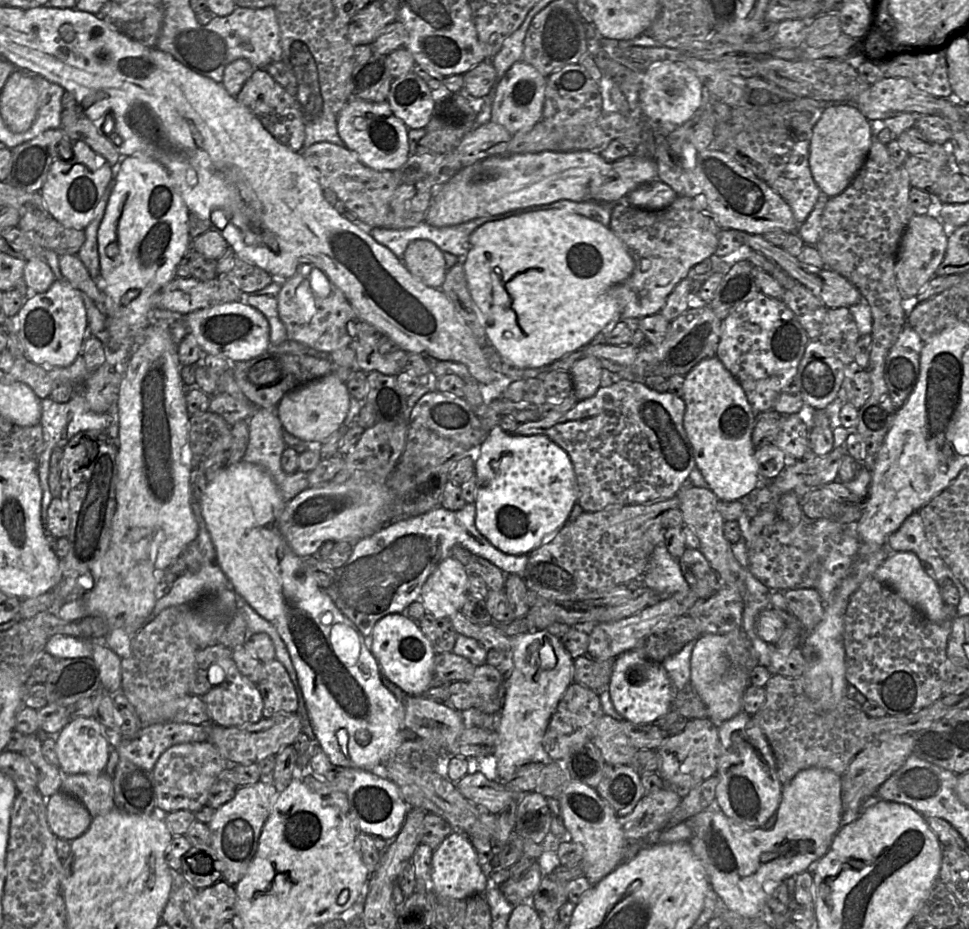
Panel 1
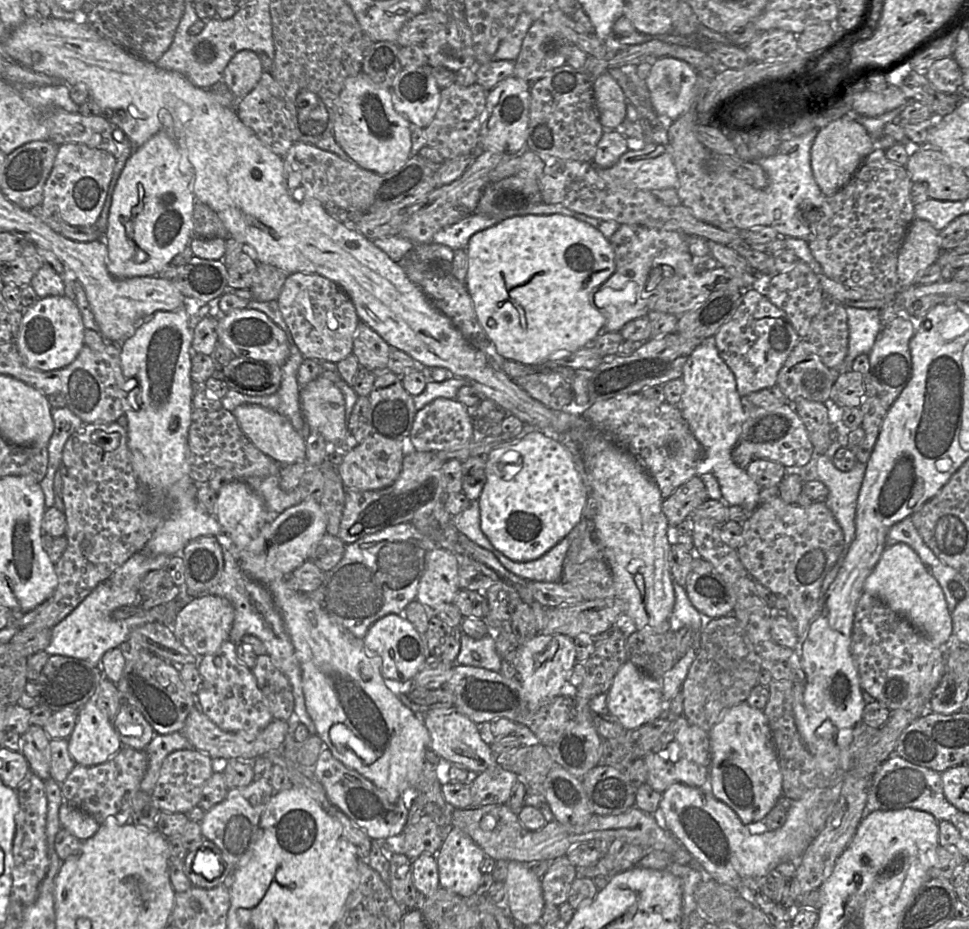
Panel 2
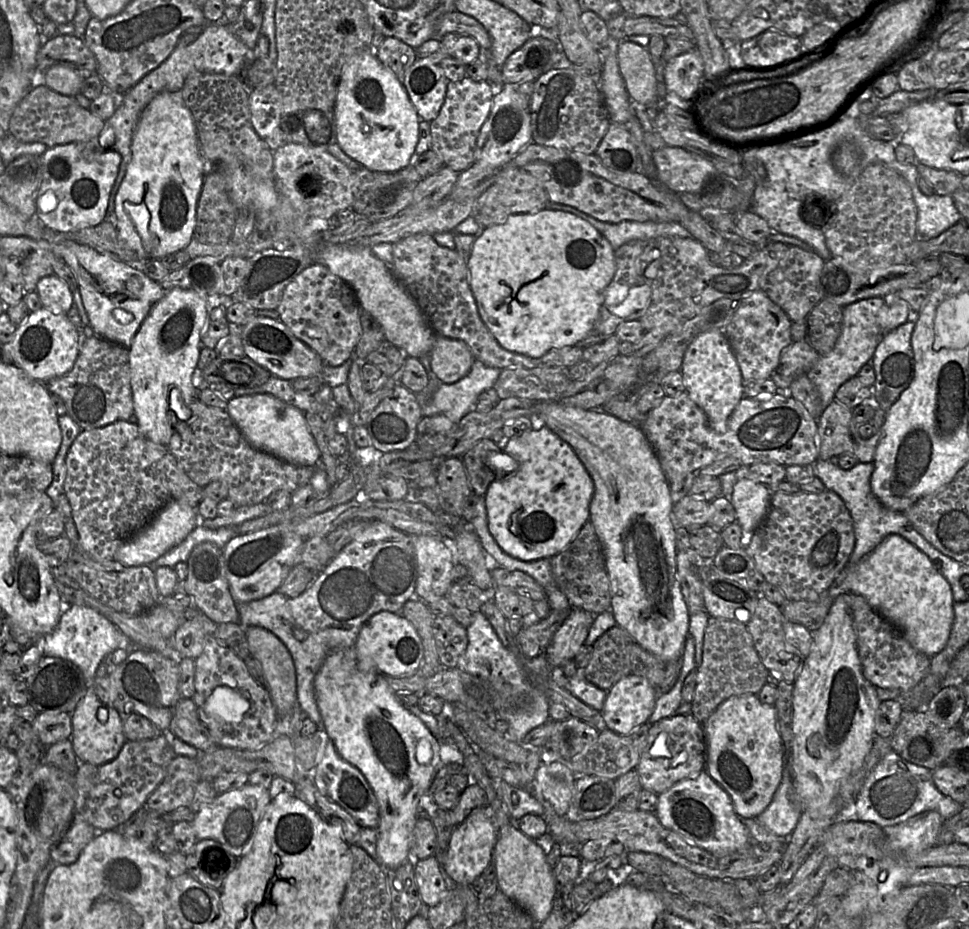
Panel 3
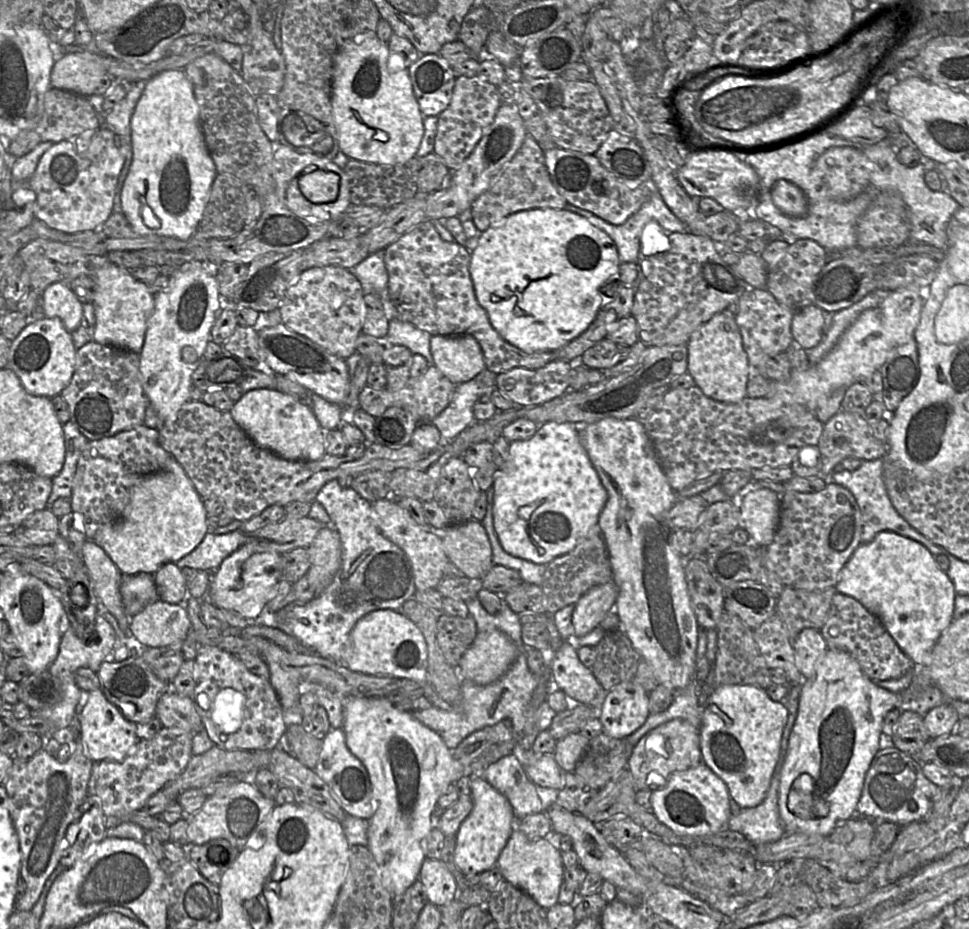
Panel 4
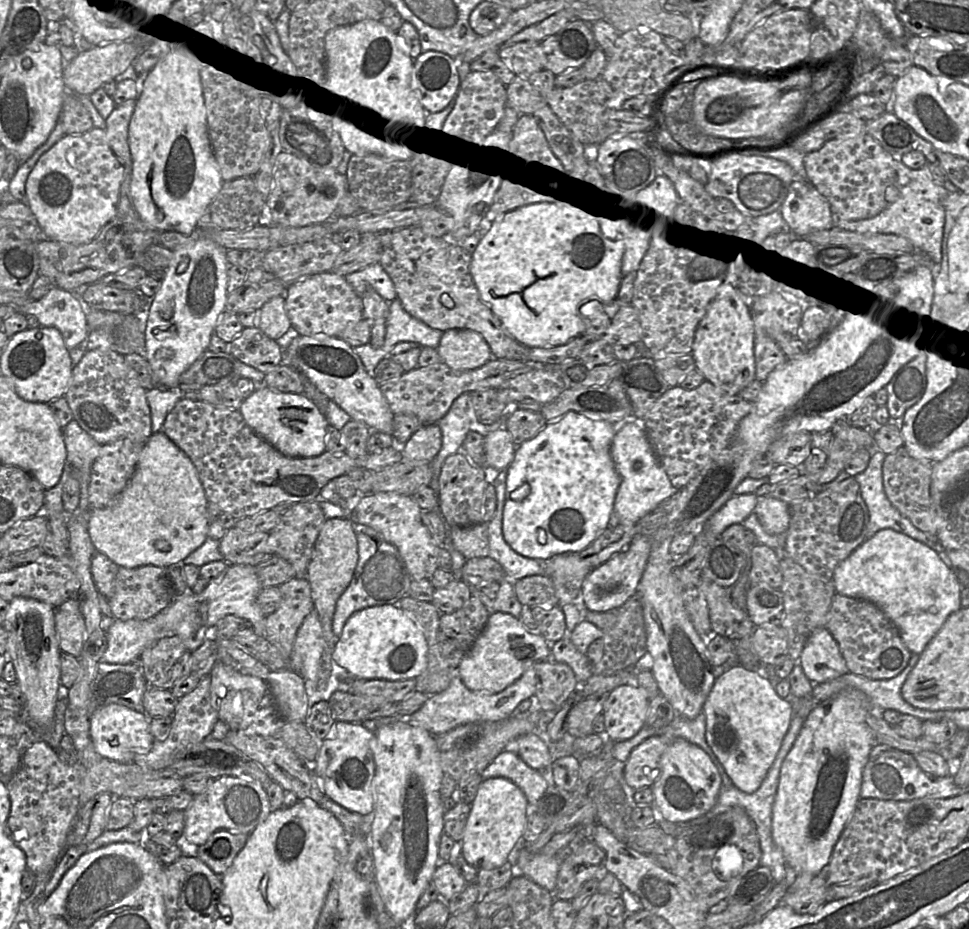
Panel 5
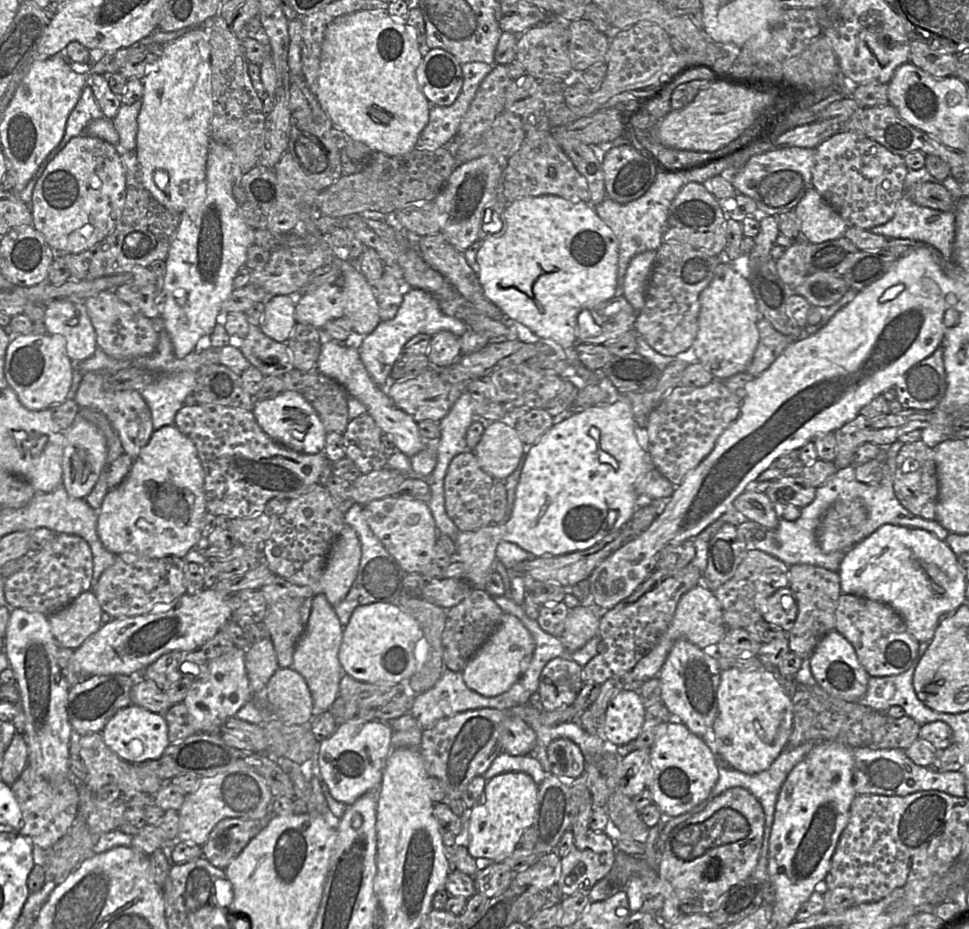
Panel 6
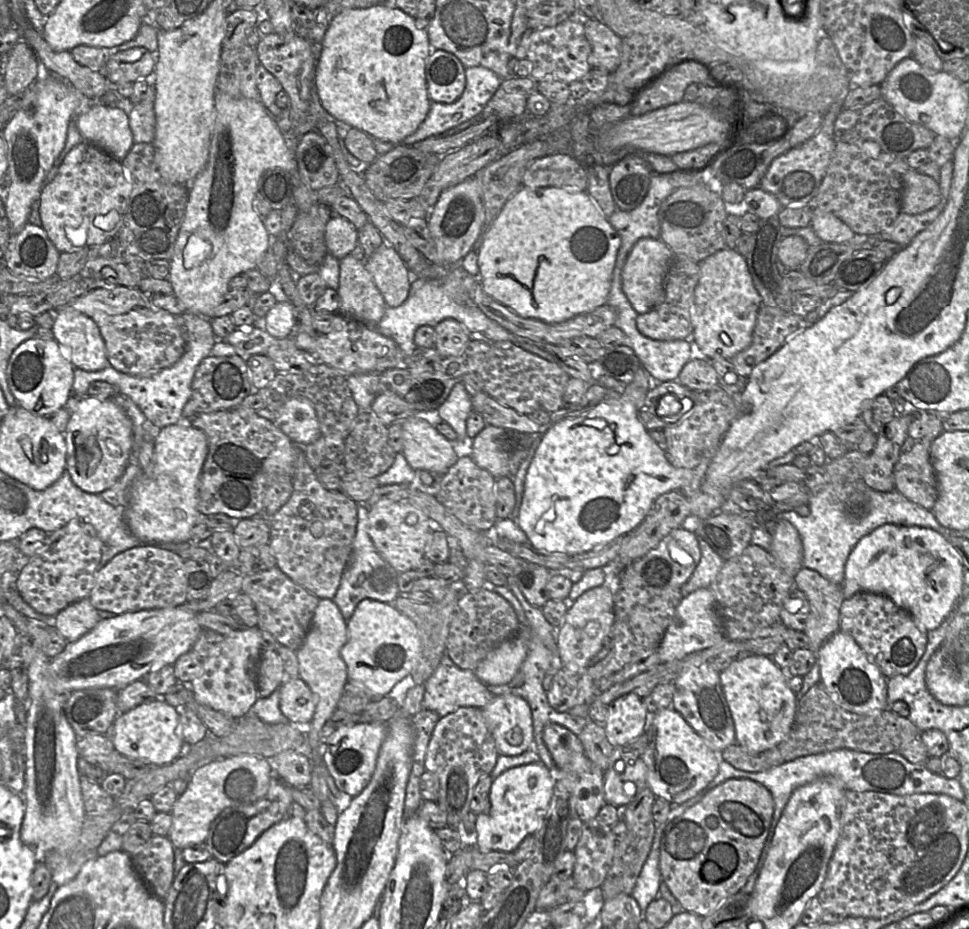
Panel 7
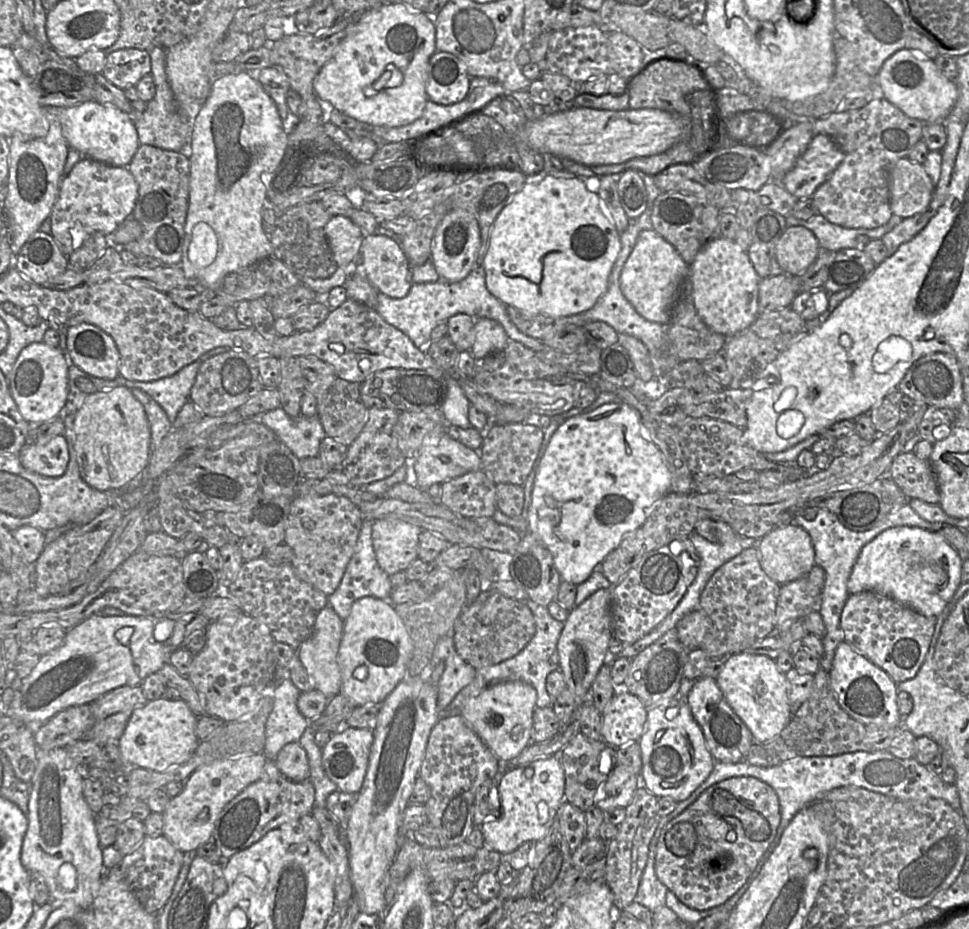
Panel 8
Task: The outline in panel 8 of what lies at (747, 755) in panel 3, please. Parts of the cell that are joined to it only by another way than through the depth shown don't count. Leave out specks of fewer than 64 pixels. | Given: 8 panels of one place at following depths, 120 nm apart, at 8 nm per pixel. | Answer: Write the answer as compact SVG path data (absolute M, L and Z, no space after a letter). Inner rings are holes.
M739 652L728 656L715 679L733 711L750 730L755 742L776 737L789 723L794 713L788 697L788 681L777 667L775 659L766 655Z

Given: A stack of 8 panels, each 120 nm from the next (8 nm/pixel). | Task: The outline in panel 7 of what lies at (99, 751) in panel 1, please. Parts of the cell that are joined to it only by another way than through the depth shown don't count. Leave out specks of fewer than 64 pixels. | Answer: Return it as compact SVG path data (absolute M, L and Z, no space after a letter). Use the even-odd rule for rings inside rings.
M163 698L119 714L110 730L110 738L114 748L123 756L155 766L170 764L186 749L179 731L179 709L166 703Z

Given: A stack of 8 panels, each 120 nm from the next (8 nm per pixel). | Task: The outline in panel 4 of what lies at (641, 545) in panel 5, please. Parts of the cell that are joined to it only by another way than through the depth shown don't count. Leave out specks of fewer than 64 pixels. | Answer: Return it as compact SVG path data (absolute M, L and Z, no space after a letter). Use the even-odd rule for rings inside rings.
M613 580L597 585L581 596L572 614L574 636L582 637L599 626L616 602L618 590Z

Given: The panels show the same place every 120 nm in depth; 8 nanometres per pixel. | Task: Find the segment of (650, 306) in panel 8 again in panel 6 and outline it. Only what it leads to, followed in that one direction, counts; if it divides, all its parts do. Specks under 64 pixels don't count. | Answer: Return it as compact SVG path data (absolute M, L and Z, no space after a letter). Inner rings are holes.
M657 251L642 252L630 261L623 281L623 296L638 313L645 305L646 289Z

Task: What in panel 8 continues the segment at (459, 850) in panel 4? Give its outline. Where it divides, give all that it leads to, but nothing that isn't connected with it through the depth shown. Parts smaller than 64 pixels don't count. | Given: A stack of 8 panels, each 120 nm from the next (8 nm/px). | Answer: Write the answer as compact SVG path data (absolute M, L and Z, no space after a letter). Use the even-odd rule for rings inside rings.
M554 756L506 771L497 785L500 817L488 816L481 825L484 847L506 854L525 842L544 838L564 802L564 788L564 771L560 760Z

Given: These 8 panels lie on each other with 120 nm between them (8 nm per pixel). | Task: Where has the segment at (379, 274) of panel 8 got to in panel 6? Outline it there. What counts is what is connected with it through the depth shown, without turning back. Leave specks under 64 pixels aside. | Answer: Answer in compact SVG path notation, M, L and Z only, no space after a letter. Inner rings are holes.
M384 265L384 273L375 287L381 321L388 321L395 317L405 292L406 286L401 267Z

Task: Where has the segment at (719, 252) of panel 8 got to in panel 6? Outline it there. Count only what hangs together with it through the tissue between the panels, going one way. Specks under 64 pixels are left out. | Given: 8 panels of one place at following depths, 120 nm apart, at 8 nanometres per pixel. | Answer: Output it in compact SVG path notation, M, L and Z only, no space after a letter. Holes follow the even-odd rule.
M726 260L718 265L710 284L699 296L699 329L692 350L699 361L715 379L725 380L737 373L746 372L759 343L757 300L748 279L736 272Z

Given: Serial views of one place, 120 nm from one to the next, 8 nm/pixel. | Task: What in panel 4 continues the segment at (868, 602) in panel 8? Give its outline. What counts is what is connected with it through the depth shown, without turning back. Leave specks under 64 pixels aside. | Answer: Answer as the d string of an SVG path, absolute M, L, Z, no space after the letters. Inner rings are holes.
M835 593L820 632L829 649L849 653L859 663L863 673L873 681L897 679L914 667L880 620L851 596Z

